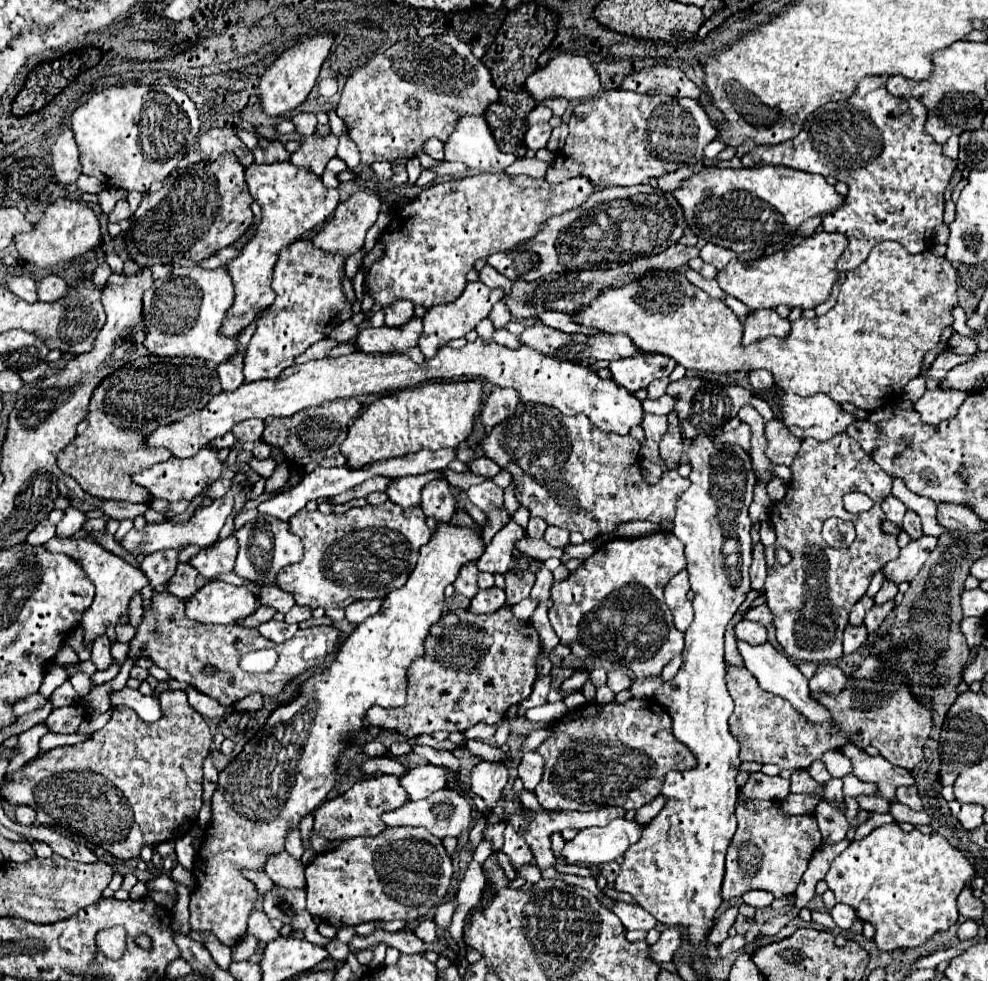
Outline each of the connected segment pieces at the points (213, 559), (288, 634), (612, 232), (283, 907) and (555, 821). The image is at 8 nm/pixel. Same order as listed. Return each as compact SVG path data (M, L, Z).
M231 535L223 541L213 543L211 547L203 549L199 555L189 559L189 563L205 577L205 579L215 579L217 575L233 571L233 563L239 551L237 537Z
M271 619L258 627L261 635L265 635L267 639L275 642L282 643L290 639L299 630L298 624L287 624L283 621L276 621Z
M647 183L635 187L607 187L587 199L577 211L549 219L535 239L515 247L509 253L495 253L487 263L511 281L537 281L549 273L615 269L617 265L639 257L657 255L675 245L689 229L683 207L671 193L655 189Z
M275 885L273 891L269 891L269 895L265 895L263 911L271 919L279 919L285 925L291 925L293 931L301 931L305 935L305 941L309 941L313 945L327 947L327 943L331 941L317 933L317 923L305 909L305 891L303 889L289 891L285 887Z
M523 807L515 813L515 815L511 815L509 817L509 823L515 827L515 831L525 831L525 841L529 843L529 847L531 847L531 851L533 851L533 855L535 855L535 859L537 859L537 865L539 865L539 869L541 869L541 875L543 875L543 879L561 879L561 881L565 881L565 883L569 883L569 885L579 885L579 887L583 887L583 889L587 889L587 891L591 891L595 897L599 897L599 901L607 907L607 909L613 909L613 905L615 905L615 899L611 899L609 895L605 895L599 887L597 887L597 879L595 877L579 877L579 875L567 875L567 873L559 873L553 865L555 865L555 855L553 855L553 851L551 851L551 835L553 833L559 833L559 831L563 831L565 827L577 827L577 829L587 829L587 827L593 827L593 825L607 825L611 819L615 819L615 817L623 817L625 815L625 811L623 809L619 809L619 807L603 807L603 809L599 809L599 811L591 811L591 813L581 813L581 811L561 811L561 813L537 813L537 811L533 811L533 821L527 825L525 823L525 819L523 819Z

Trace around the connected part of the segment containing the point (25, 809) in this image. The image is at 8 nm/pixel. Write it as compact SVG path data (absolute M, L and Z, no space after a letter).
M19 805L17 807L17 823L21 823L21 825L33 825L35 823L35 815L37 813L29 805Z

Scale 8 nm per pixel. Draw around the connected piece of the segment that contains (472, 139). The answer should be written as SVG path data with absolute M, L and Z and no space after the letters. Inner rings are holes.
M461 117L445 143L445 161L461 161L477 171L505 171L515 159L499 151L485 117Z

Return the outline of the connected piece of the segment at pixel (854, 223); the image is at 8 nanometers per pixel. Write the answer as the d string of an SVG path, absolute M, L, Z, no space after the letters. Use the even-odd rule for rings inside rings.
M869 77L869 79L861 79L859 89L857 89L857 93L855 93L853 97L843 99L843 101L837 101L837 103L827 103L825 107L819 107L813 115L809 115L807 121L805 121L805 125L803 125L803 129L801 129L801 133L799 133L795 139L789 139L789 141L779 143L779 145L755 147L753 151L745 153L741 161L743 161L745 167L753 167L753 165L757 165L757 163L761 163L761 165L775 165L775 167L781 165L781 167L801 169L801 171L809 171L809 173L819 173L819 175L835 175L839 181L845 181L845 183L849 185L849 193L847 193L845 207L841 207L841 209L837 209L837 211L825 215L825 217L823 217L823 229L825 229L825 231L833 231L833 233L843 233L843 235L849 239L849 247L845 249L845 253L843 253L841 259L837 261L837 269L839 269L839 271L853 271L855 267L859 267L859 265L867 259L869 251L871 251L877 243L881 243L881 241L897 241L897 243L901 243L909 253L923 253L923 251L927 251L927 249L931 247L931 243L933 243L933 229L935 229L939 223L943 223L943 207L945 207L943 193L945 193L945 189L947 189L947 185L949 185L949 181L951 181L951 175L953 175L955 169L957 169L957 159L951 159L951 157L943 155L943 145L935 143L933 137L925 131L925 127L923 127L925 121L927 121L927 109L925 109L917 99L907 99L907 101L897 99L897 97L893 97L893 95L885 89L885 81L883 81L881 77Z

